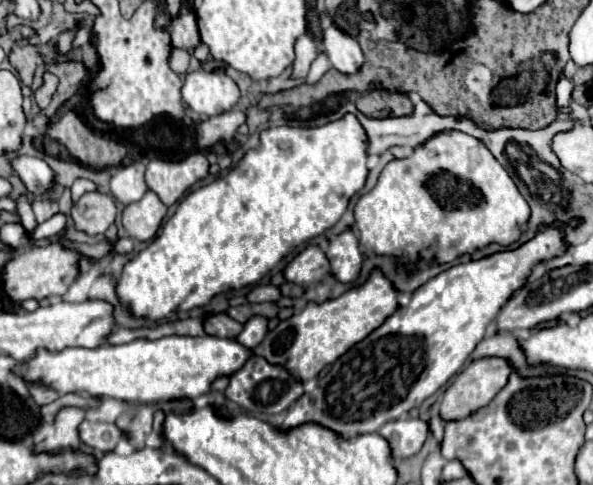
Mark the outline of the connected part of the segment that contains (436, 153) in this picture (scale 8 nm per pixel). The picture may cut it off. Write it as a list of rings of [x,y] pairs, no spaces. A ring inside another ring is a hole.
[[[461,131],[437,133],[419,145],[411,157],[391,161],[383,169],[377,185],[355,205],[355,221],[359,233],[363,231],[363,241],[359,239],[359,243],[363,243],[361,249],[397,257],[403,265],[417,263],[419,255],[427,249],[435,251],[431,263],[441,265],[461,255],[471,255],[489,243],[513,245],[519,241],[529,215],[531,209],[509,173],[481,141]],[[441,171],[449,171],[457,179],[473,183],[481,191],[481,203],[475,207],[463,205],[453,211],[441,207],[425,187],[425,183]]]

